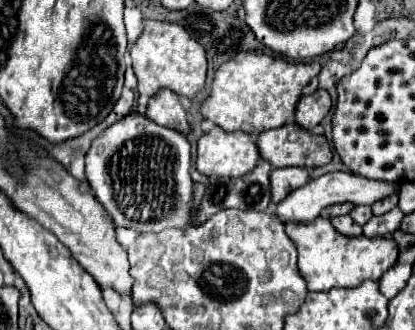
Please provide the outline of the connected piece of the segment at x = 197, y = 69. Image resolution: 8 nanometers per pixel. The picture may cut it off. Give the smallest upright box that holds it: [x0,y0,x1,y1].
[130,20,206,98]

